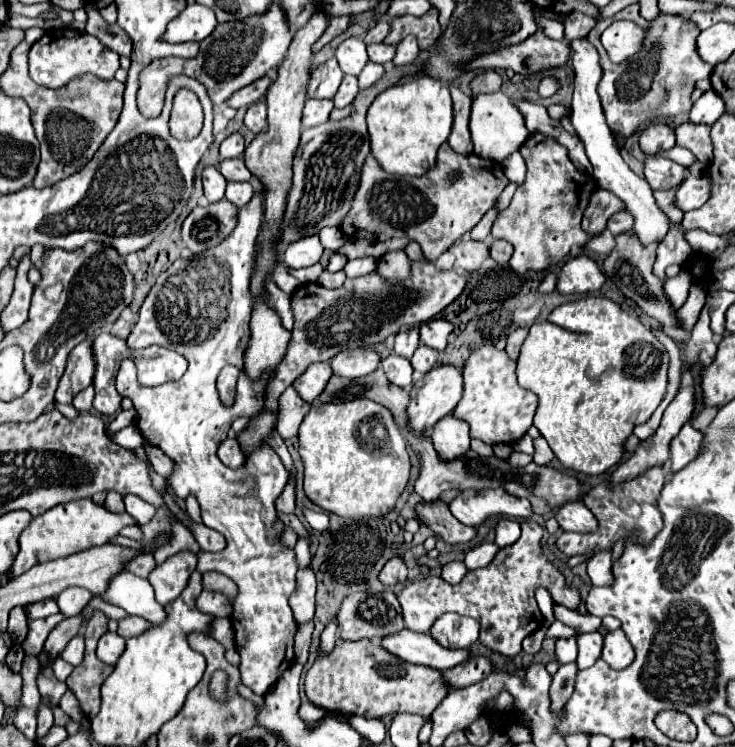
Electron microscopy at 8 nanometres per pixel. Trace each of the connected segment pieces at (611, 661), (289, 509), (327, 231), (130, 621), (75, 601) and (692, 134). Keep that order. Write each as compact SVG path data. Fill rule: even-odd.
M623 630L609 632L605 636L603 656L601 656L613 670L623 670L633 662L633 646L627 640Z
M289 480L289 484L285 486L283 494L277 500L277 510L285 512L285 514L293 514L295 512L295 490L293 490L291 480Z
M323 228L319 232L319 238L327 250L339 250L347 242L347 236L343 236L339 228Z
M125 616L119 620L119 628L117 634L123 638L131 638L131 636L139 636L141 632L145 632L151 626L151 622L139 618L139 616Z
M67 588L61 592L61 596L57 596L57 604L63 616L77 616L91 598L93 594L85 588Z
M681 124L675 128L677 146L683 146L695 154L697 160L709 162L713 156L713 146L709 142L709 126L707 124Z

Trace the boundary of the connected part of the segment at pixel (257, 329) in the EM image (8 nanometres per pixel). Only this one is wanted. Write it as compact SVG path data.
M257 300L251 318L251 340L245 352L245 368L251 378L259 378L265 368L275 370L283 360L291 332L281 326L279 316L267 306L265 300Z

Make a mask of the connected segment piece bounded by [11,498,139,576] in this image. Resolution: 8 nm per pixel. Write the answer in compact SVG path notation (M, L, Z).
M91 498L71 500L67 504L59 504L51 510L47 510L45 514L37 516L31 522L31 526L27 526L23 530L23 534L19 537L19 554L13 562L11 576L19 576L21 572L27 572L35 564L65 558L65 556L71 556L75 552L87 550L93 544L105 544L113 536L117 536L123 526L139 526L139 524L135 524L135 520L131 520L131 516L127 516L127 512L113 514L105 506L95 504Z

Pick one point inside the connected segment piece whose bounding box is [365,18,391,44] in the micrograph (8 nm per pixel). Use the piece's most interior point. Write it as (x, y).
(377, 34)

